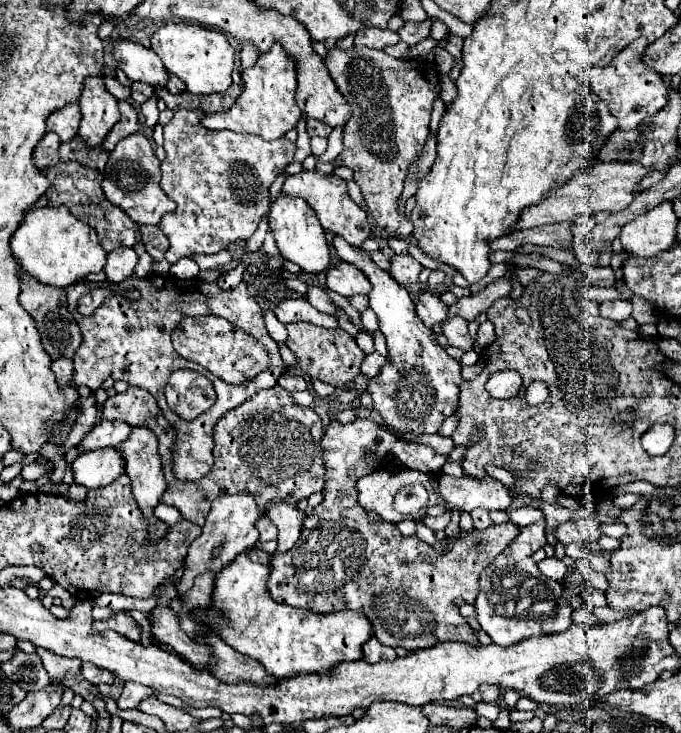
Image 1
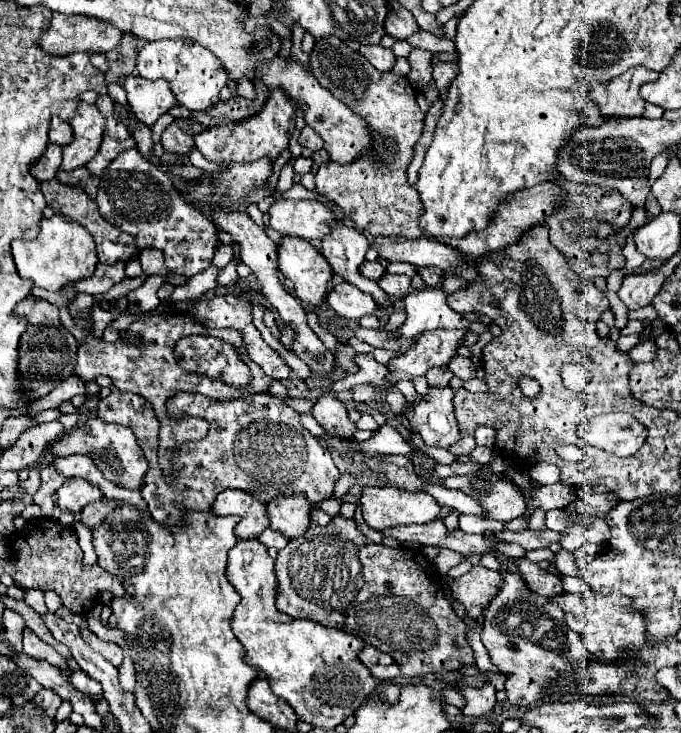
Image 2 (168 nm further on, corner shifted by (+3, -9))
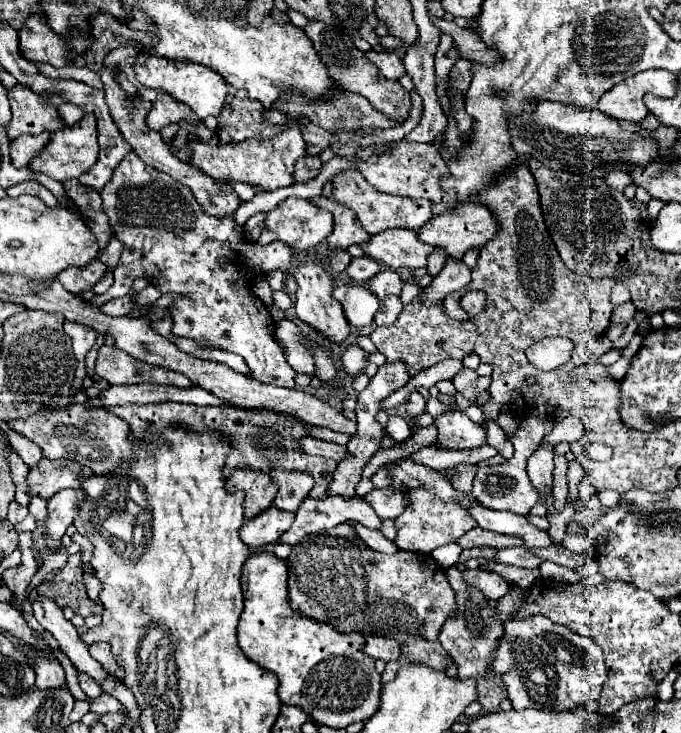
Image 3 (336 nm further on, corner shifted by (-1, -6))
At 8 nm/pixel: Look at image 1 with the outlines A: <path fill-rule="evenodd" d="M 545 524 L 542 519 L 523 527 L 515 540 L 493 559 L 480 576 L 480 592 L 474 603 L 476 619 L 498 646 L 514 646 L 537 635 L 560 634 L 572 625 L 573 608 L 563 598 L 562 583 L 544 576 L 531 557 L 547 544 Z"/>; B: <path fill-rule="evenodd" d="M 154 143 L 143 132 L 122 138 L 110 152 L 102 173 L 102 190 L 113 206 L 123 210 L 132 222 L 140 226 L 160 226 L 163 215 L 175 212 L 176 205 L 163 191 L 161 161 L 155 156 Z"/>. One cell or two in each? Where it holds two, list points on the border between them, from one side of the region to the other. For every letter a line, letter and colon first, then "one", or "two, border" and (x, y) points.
A: one
B: one

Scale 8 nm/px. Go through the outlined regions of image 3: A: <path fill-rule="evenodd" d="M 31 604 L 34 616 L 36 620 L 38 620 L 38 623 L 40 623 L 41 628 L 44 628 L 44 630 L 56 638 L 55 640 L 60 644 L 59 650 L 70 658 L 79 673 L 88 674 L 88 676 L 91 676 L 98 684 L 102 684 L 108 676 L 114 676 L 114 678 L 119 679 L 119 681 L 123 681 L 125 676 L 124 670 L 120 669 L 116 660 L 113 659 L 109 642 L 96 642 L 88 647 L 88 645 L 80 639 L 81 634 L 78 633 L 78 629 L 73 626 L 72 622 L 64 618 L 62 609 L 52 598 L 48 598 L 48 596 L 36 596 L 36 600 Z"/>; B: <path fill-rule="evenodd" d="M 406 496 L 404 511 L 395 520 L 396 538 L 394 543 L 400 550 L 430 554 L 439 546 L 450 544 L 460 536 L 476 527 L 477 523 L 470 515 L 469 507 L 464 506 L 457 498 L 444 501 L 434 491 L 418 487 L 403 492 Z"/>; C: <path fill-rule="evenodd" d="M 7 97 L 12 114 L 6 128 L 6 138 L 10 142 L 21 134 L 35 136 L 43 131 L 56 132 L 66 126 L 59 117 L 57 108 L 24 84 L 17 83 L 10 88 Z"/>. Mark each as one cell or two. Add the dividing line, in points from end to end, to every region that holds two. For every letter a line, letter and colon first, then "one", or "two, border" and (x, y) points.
A: two, border (89, 647), (89, 654), (111, 675)
B: one
C: one

